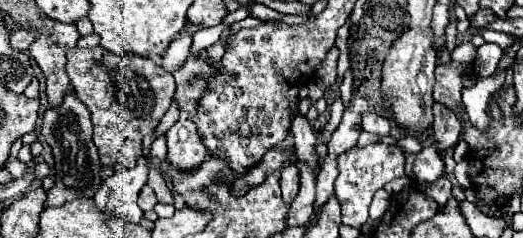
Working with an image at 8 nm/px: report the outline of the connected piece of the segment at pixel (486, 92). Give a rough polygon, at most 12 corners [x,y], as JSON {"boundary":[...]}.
{"boundary":[[479,79],[463,89],[463,105],[471,125],[489,127],[489,95],[499,89],[499,79]]}

